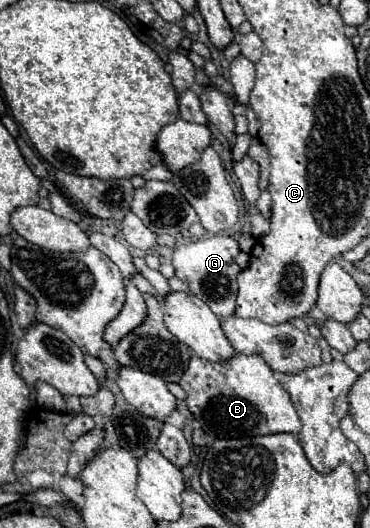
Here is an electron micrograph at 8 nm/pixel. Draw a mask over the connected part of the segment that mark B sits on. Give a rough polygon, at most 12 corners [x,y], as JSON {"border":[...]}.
{"border":[[259,355],[193,357],[179,385],[211,437],[301,431]]}

